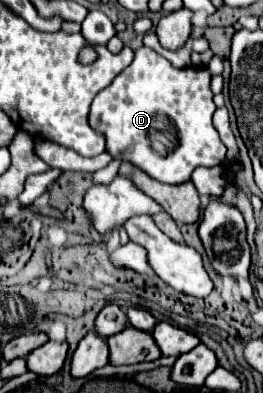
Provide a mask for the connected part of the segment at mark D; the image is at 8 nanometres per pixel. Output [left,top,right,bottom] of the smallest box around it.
[89,47,227,185]

